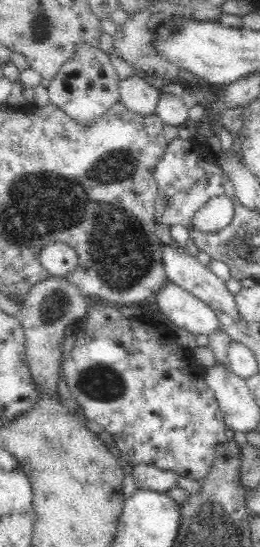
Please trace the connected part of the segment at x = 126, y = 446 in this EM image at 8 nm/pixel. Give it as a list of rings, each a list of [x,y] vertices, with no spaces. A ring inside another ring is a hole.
[[[96,305],[88,308],[84,317],[71,325],[70,328],[75,335],[73,348],[68,356],[62,359],[62,371],[67,387],[75,401],[83,408],[84,417],[87,417],[99,425],[113,437],[115,445],[120,449],[120,458],[125,465],[139,465],[145,463],[165,471],[173,471],[181,477],[189,477],[193,480],[203,479],[213,468],[216,449],[223,445],[227,438],[225,437],[225,424],[221,415],[216,395],[213,390],[207,386],[204,379],[205,370],[195,359],[192,347],[181,346],[177,343],[177,338],[173,330],[170,330],[162,322],[151,318],[149,313],[125,317],[117,311],[117,307],[105,305]]]

